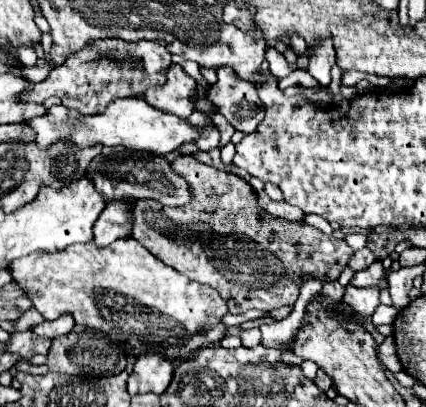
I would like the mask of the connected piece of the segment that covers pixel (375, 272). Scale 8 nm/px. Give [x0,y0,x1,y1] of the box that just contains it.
[351,261,383,287]

